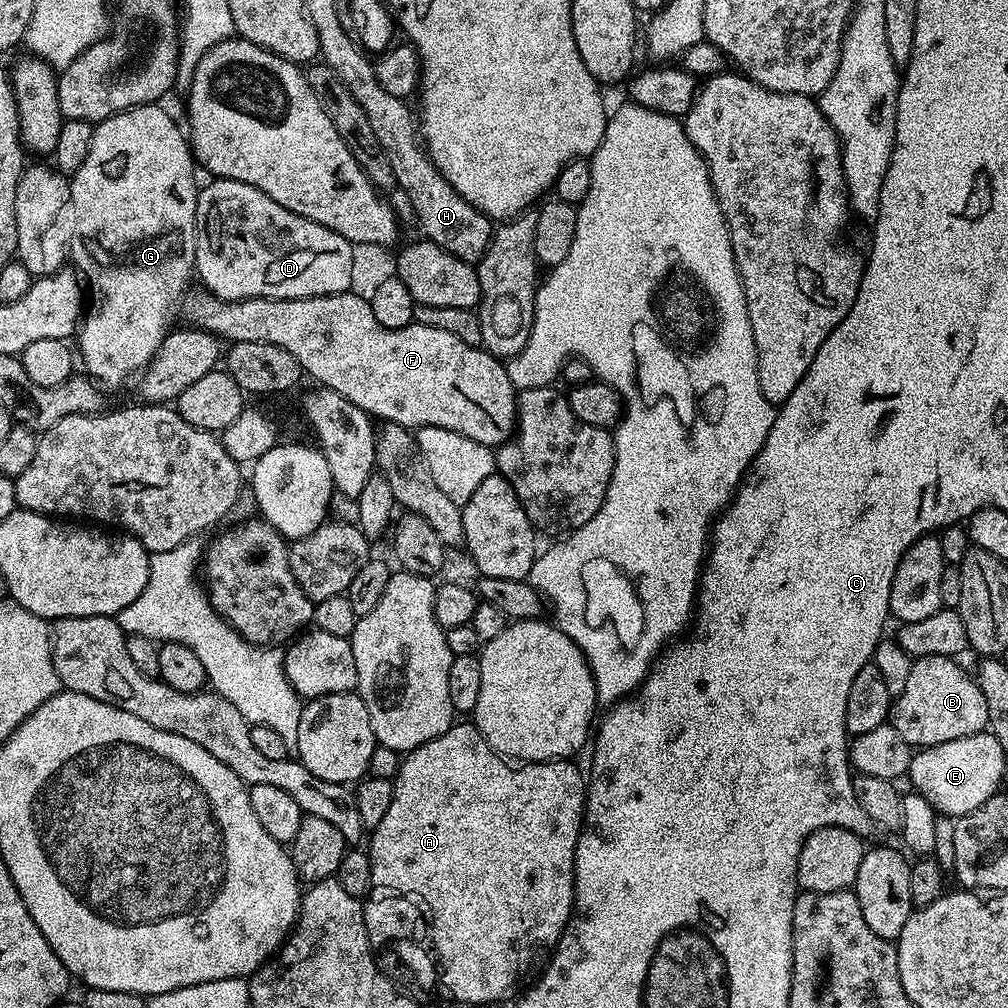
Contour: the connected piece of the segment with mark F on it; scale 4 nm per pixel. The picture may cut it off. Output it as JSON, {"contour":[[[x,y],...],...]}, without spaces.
{"contour":[[[207,290],[199,291],[193,291],[182,304],[182,312],[188,315],[189,325],[213,332],[226,342],[270,342],[290,350],[290,354],[298,358],[301,369],[307,375],[309,372],[317,385],[350,398],[354,406],[377,421],[400,424],[409,430],[454,430],[491,449],[511,440],[515,433],[518,390],[510,382],[507,367],[483,347],[470,346],[462,342],[462,338],[446,334],[446,330],[434,330],[434,326],[415,322],[405,328],[384,328],[382,322],[374,318],[371,303],[365,297],[363,300],[355,296],[352,290],[297,300],[271,300],[265,296],[249,300],[219,300]]]}

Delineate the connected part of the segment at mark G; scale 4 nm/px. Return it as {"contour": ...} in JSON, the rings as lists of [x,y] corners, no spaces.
{"contour":[[[159,103],[140,104],[136,108],[127,108],[125,112],[119,112],[110,118],[99,121],[94,127],[94,138],[90,142],[90,154],[86,154],[86,162],[82,162],[80,169],[70,178],[75,215],[74,226],[76,227],[71,245],[70,260],[82,273],[83,279],[86,281],[87,291],[90,293],[90,303],[83,313],[78,329],[78,341],[80,340],[78,356],[79,359],[80,356],[84,359],[85,369],[83,368],[83,371],[104,390],[120,388],[132,375],[135,377],[147,369],[149,362],[160,351],[168,333],[173,331],[174,325],[177,323],[177,321],[175,322],[176,312],[178,316],[178,309],[189,291],[188,283],[194,280],[196,266],[196,198],[198,195],[196,172],[198,173],[198,165],[193,157],[190,140],[185,129],[181,125],[179,128],[176,125],[175,118],[166,109],[160,107]]]}

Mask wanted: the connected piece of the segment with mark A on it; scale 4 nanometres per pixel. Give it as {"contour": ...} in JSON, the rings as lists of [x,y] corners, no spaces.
{"contour":[[[472,722],[453,723],[452,728],[446,730],[446,734],[418,746],[401,759],[400,768],[392,780],[394,798],[390,801],[382,822],[378,822],[378,826],[371,829],[370,839],[366,844],[366,851],[370,858],[370,886],[376,892],[380,890],[378,884],[384,884],[384,888],[388,890],[392,886],[394,888],[398,886],[402,888],[402,892],[422,892],[422,896],[430,902],[430,906],[434,904],[436,934],[430,934],[430,940],[428,940],[426,930],[424,930],[424,936],[418,936],[418,928],[416,928],[416,930],[408,930],[408,932],[404,930],[404,932],[384,938],[384,942],[380,942],[380,945],[374,949],[381,972],[397,981],[405,980],[409,984],[407,985],[409,989],[417,988],[420,992],[437,992],[442,999],[453,1000],[456,1004],[500,1004],[503,1000],[510,999],[511,1001],[517,995],[518,989],[525,983],[524,976],[531,977],[555,952],[556,943],[564,933],[568,921],[571,920],[572,909],[576,903],[574,854],[584,823],[586,776],[572,763],[573,761],[568,758],[517,764],[509,762],[490,747],[486,738],[482,738],[482,734]]]}

